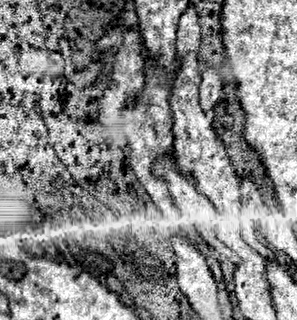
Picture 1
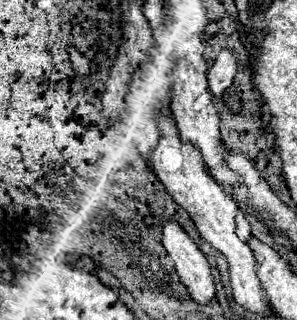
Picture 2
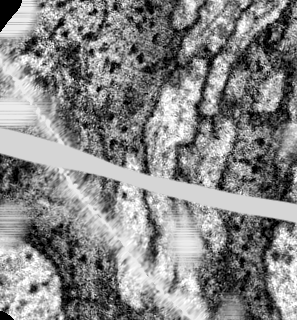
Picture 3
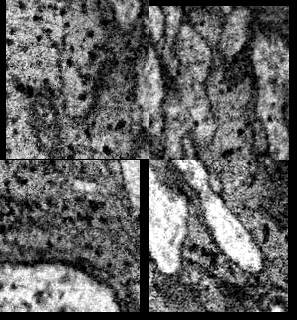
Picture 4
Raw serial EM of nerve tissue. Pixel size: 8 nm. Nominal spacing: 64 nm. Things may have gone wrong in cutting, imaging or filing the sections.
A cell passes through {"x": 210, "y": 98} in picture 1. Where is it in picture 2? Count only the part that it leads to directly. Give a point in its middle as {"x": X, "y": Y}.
{"x": 221, "y": 78}

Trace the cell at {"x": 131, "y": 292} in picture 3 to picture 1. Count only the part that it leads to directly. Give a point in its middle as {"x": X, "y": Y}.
{"x": 194, "y": 277}

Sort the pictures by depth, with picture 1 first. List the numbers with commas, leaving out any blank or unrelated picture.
1, 2, 3, 4

